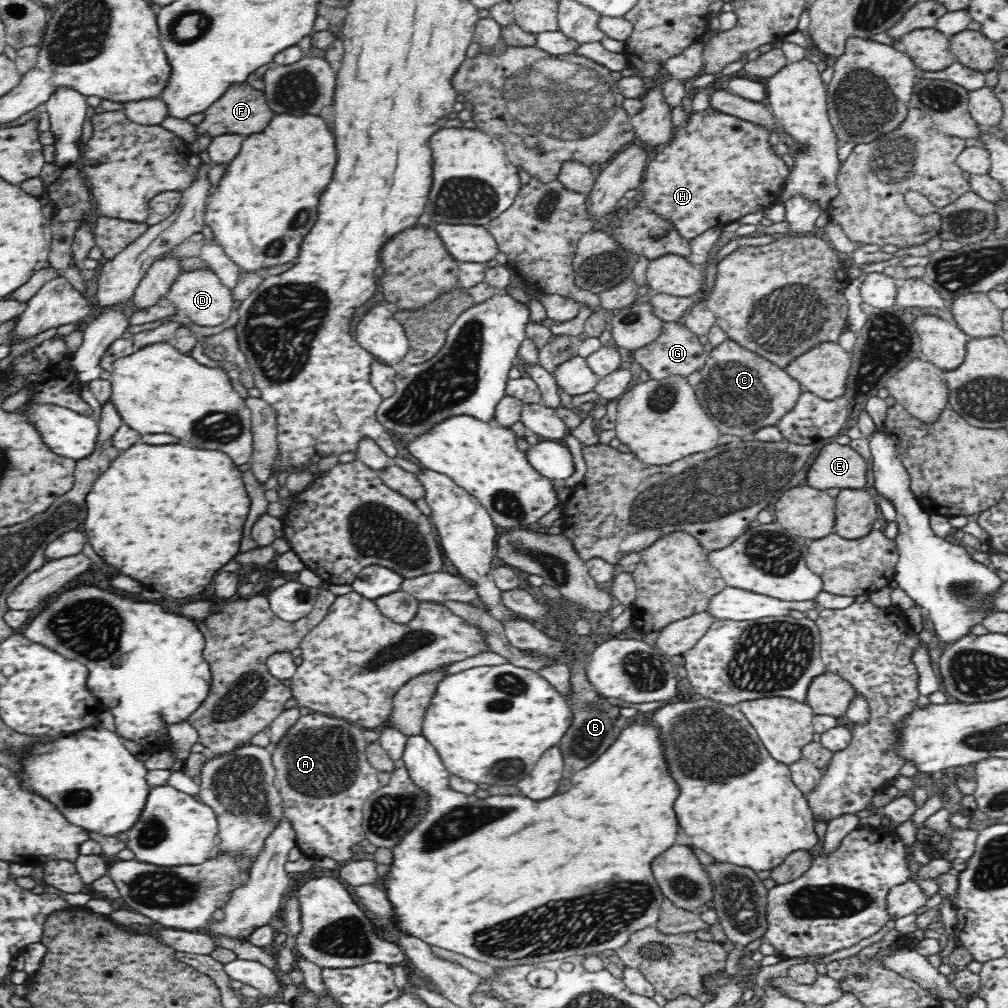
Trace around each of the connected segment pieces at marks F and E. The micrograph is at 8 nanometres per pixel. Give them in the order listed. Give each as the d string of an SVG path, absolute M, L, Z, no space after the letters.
M232 84L228 90L210 108L203 111L204 119L197 124L198 135L217 137L220 135L243 135L262 132L266 124L274 118L275 112L268 106L264 89L252 87L252 84Z
M832 442L824 446L807 472L807 485L818 490L828 488L863 489L866 486L866 460L850 446Z

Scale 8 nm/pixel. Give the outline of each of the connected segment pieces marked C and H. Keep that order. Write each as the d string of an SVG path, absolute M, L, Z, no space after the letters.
M728 338L715 346L700 369L701 383L695 394L703 410L721 435L749 438L756 430L776 426L796 406L801 394L801 385L785 369L776 363L742 347Z
M712 107L699 113L691 112L685 124L674 131L673 139L668 142L662 152L659 152L652 161L646 164L641 181L642 192L644 193L641 204L646 205L650 211L658 213L662 219L670 221L670 223L674 225L674 228L678 230L678 234L682 235L683 239L690 240L711 228L719 228L722 230L727 224L737 221L742 218L742 216L750 214L750 212L758 212L758 210L770 208L780 200L784 193L785 181L789 176L789 168L781 157L776 154L776 151L771 148L771 144L768 142L768 136L770 136L770 130L764 128L762 125L754 124L748 120L742 120L737 116L714 110Z

